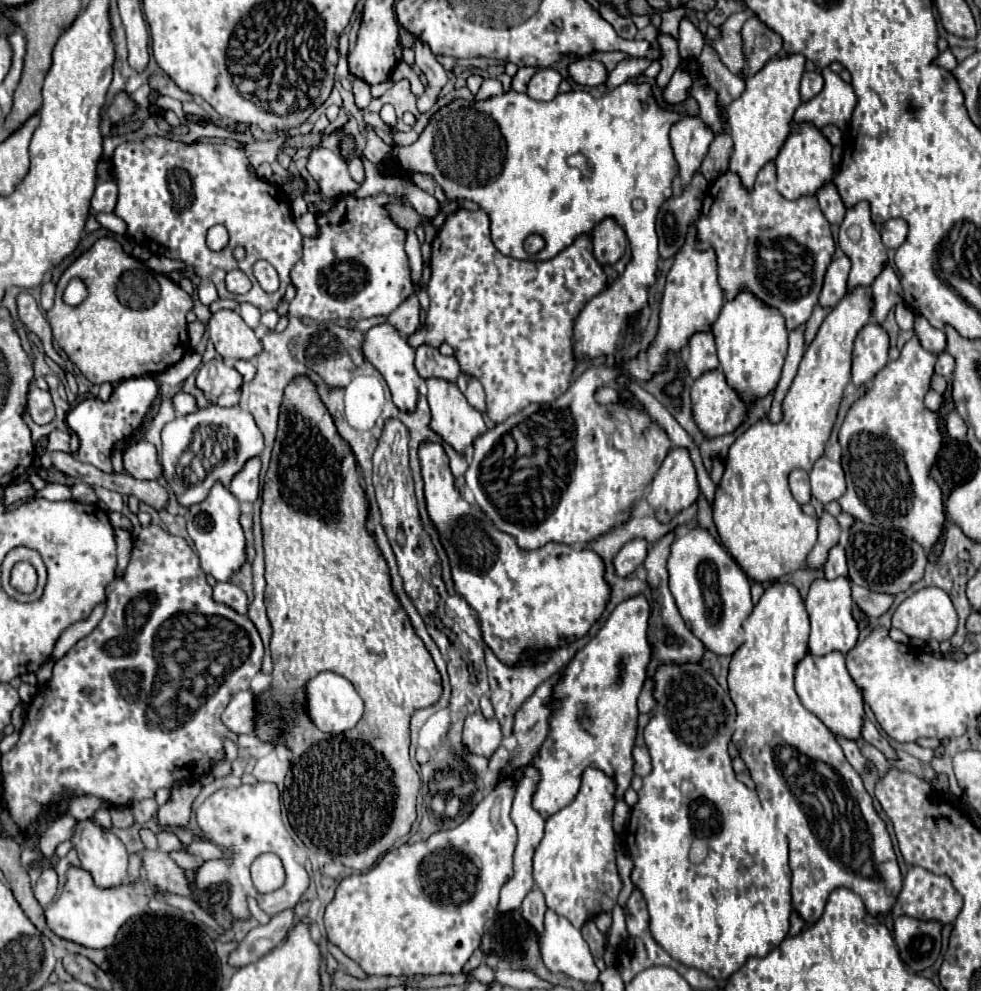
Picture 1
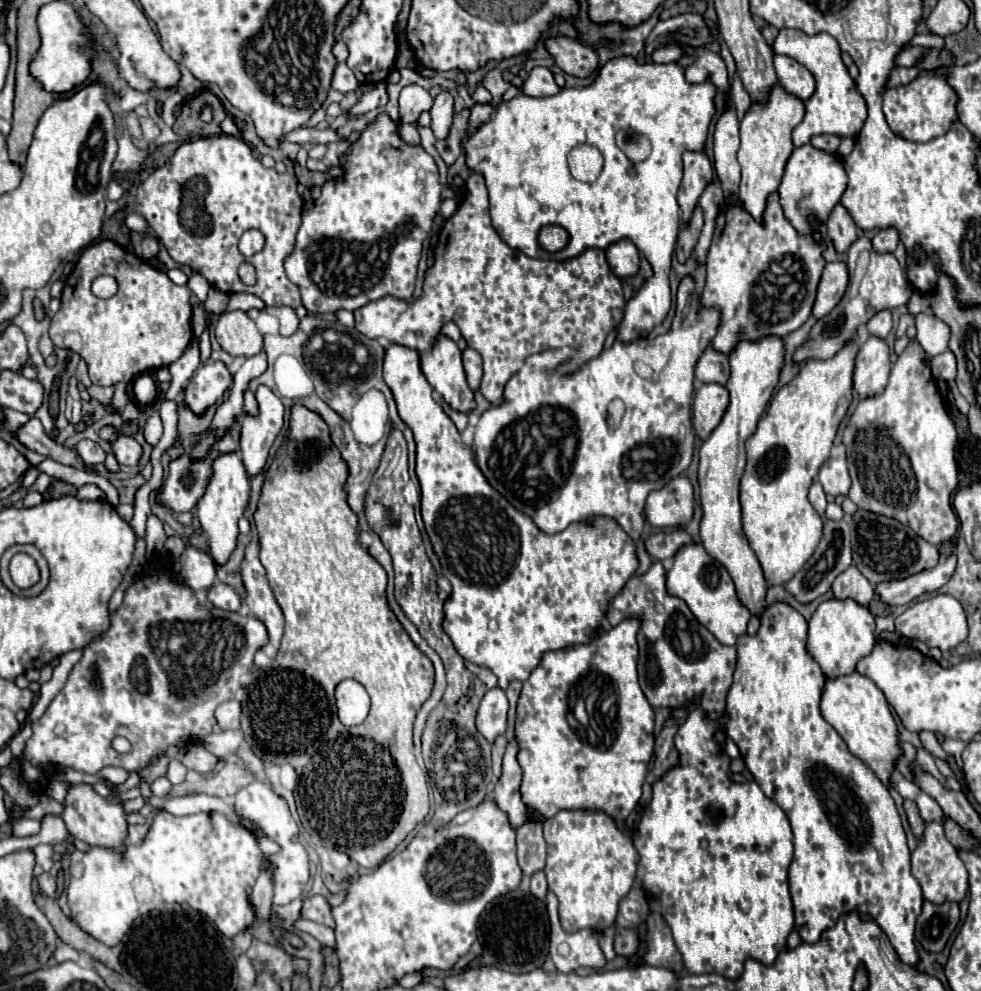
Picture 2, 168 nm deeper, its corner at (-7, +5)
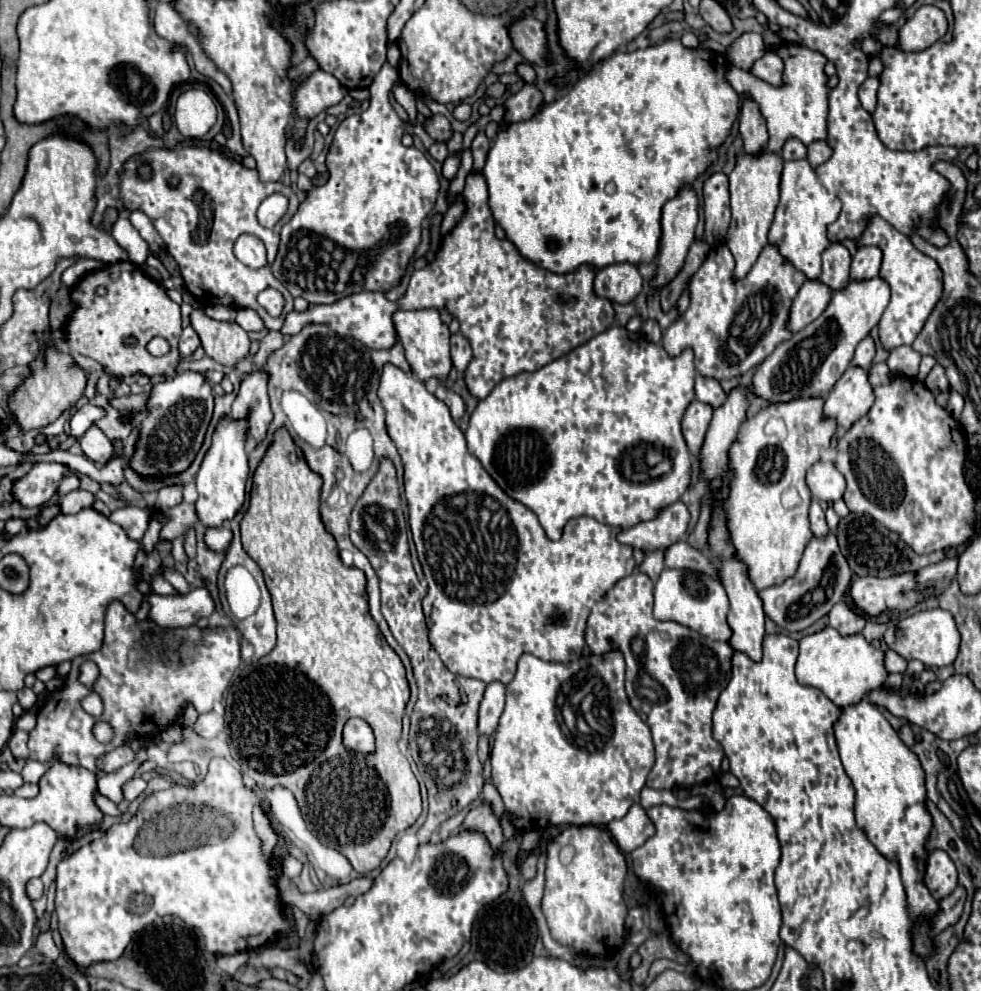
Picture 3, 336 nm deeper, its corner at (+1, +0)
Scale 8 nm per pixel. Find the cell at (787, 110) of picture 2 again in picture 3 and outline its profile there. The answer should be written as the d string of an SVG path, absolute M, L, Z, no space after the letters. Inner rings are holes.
M764 151L760 157L746 157L746 153L742 153L734 171L730 173L732 223L726 235L726 245L736 259L736 267L732 271L734 281L748 275L760 251L768 243L768 229L772 225L772 217L778 205L778 183L780 183L782 163L784 163L782 157L770 151Z

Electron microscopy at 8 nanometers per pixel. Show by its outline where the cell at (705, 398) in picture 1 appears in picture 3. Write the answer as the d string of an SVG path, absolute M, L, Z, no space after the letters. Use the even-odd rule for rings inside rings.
M692 401L684 413L682 433L684 433L684 439L688 443L690 453L696 457L700 455L710 419L712 419L712 407L706 403L700 403L700 401Z

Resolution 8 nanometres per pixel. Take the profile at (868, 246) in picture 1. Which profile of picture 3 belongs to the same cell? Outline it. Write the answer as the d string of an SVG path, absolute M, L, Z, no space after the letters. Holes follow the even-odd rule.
M880 277L870 281L850 281L846 289L832 295L824 313L806 329L782 341L756 369L752 377L752 393L768 403L788 403L794 399L826 397L832 385L850 365L856 345L878 325L886 305L890 303L890 287Z

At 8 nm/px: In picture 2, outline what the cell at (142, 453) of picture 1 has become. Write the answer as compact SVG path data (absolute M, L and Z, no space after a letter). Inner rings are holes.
M118 436L116 442L112 444L112 452L116 460L126 466L138 466L142 458L142 446L130 436Z

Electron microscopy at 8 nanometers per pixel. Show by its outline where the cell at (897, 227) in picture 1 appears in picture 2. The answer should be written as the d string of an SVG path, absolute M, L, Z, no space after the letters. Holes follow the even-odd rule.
M888 226L888 228L882 228L874 238L872 238L872 244L874 244L874 250L876 252L894 252L896 246L900 242L900 236L898 236L898 230L894 226Z

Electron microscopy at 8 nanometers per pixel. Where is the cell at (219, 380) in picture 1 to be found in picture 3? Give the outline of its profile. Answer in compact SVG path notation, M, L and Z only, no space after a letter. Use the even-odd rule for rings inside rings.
M182 371L174 377L168 377L162 383L156 383L146 401L148 413L144 419L136 421L136 411L130 411L120 417L120 421L130 421L138 427L138 439L134 445L134 455L130 457L128 465L140 477L154 477L164 479L168 475L178 475L190 467L196 453L202 447L212 409L214 397L210 393L210 383L204 375L194 371Z

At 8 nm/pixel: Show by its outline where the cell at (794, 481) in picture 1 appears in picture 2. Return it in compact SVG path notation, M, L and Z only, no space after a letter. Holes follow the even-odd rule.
M814 480L814 482L812 482L812 486L810 486L810 490L808 490L808 500L810 500L810 504L814 506L814 510L816 510L818 514L822 514L822 516L824 516L826 496L824 496L824 490L822 490L822 486L820 486L820 482L818 482L818 480Z

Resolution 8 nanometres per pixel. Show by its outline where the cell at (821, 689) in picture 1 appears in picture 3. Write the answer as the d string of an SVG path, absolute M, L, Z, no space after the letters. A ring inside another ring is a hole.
M866 699L858 705L842 709L842 717L834 727L842 765L856 789L856 821L872 845L890 861L900 865L906 889L908 915L912 921L912 953L922 961L936 955L934 937L930 935L932 919L938 915L938 901L924 883L928 849L924 847L932 831L932 815L926 809L924 769L916 753L912 753L886 717Z

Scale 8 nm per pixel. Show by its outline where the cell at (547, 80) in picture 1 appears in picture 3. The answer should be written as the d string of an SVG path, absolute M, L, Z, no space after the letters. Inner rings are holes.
M524 85L518 93L510 95L504 101L504 121L502 123L510 125L510 123L530 119L536 113L540 103L542 103L542 93L534 85Z

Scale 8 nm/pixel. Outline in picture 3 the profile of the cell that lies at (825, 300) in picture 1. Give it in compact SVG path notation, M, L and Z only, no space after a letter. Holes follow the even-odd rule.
M806 281L792 301L790 315L786 321L788 331L798 333L810 321L818 319L830 301L830 295L832 291L826 285L822 285L822 281Z

